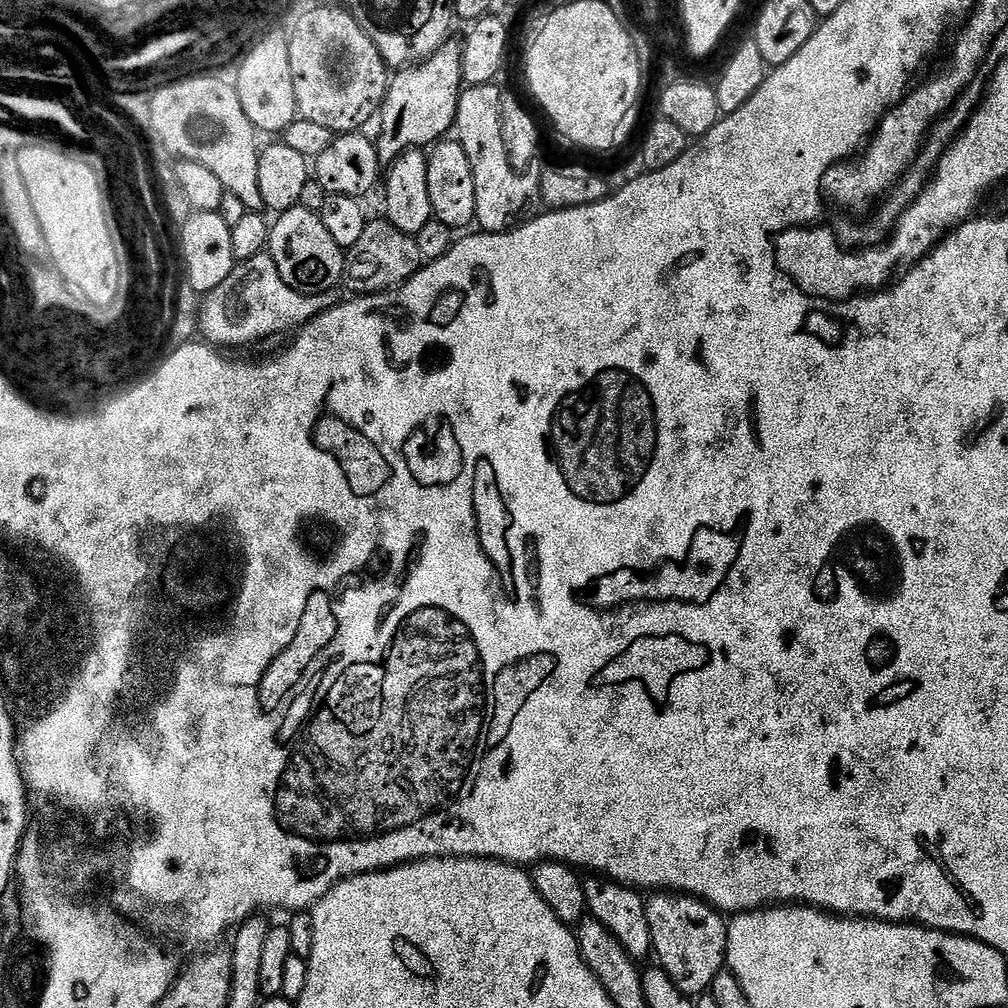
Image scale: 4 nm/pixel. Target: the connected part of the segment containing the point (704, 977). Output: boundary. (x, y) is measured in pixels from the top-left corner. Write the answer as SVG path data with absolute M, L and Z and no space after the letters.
M660 890L647 897L646 919L650 922L652 951L659 967L670 974L670 982L682 994L699 998L709 991L714 978L725 971L728 950L728 926L725 917L712 905L671 890Z

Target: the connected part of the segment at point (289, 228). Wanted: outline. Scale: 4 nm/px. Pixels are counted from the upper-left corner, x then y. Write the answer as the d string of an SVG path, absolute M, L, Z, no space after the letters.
M297 206L279 213L271 221L266 251L278 265L282 282L298 290L298 294L322 296L331 293L331 288L343 281L345 249L340 248L338 242L334 242L334 238L327 232L326 226L322 226L318 212Z

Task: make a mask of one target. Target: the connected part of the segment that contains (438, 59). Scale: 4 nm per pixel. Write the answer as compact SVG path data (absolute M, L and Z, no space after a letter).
M446 43L429 60L399 69L391 77L378 113L380 133L374 136L381 165L391 166L404 152L427 149L453 131L464 84L460 49L459 43Z

